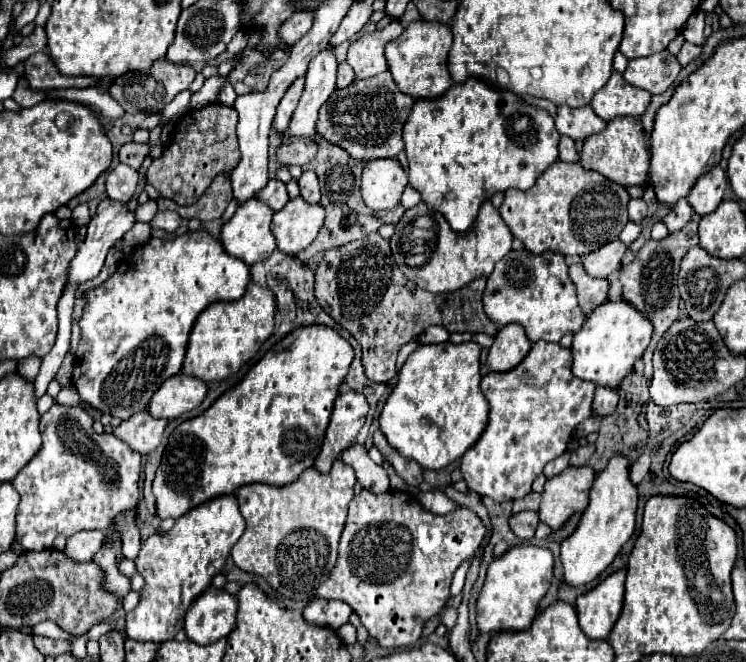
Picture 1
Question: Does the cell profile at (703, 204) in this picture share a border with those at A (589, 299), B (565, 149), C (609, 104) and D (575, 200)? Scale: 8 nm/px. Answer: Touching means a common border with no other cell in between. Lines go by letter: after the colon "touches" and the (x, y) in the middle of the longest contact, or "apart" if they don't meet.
A: apart
B: apart
C: apart
D: apart

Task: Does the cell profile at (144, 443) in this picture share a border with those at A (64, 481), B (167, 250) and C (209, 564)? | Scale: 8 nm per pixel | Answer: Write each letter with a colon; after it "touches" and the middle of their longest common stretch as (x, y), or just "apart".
A: touches (126, 444)
B: touches (134, 414)
C: apart

